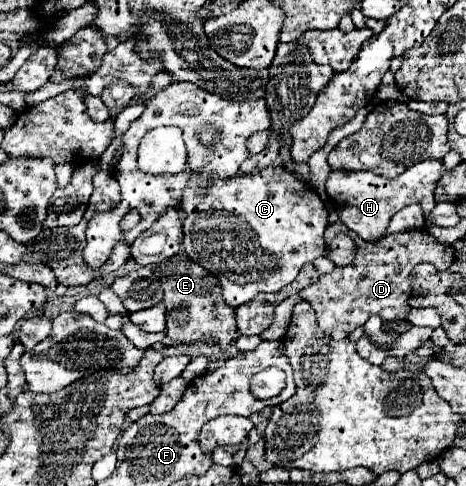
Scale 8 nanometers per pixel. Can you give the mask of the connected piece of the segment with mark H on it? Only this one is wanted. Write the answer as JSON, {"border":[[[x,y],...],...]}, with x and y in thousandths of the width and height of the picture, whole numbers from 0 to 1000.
{"border":[[[912,329],[899,333],[891,342],[882,342],[878,350],[869,350],[856,366],[848,370],[830,370],[822,362],[809,362],[800,354],[710,354],[706,370],[702,370],[702,399],[732,449],[732,457],[766,477],[779,494],[788,498],[805,498],[818,494],[830,481],[830,465],[843,449],[843,440],[852,440],[861,428],[878,424],[878,420],[903,420],[908,428],[908,444],[916,449],[933,424],[933,383],[951,362],[951,333],[946,329]]]}

